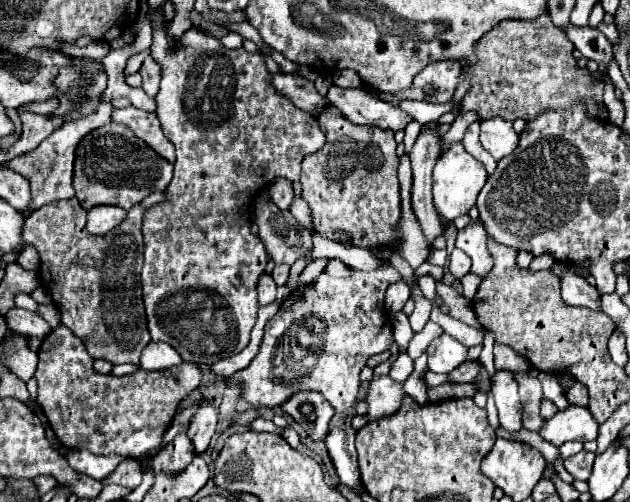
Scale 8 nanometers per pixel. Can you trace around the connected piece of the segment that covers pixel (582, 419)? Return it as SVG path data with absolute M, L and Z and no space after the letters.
M570 405L568 409L558 411L552 419L548 419L540 429L540 435L558 447L566 441L594 441L598 437L598 427L600 425L588 407Z

